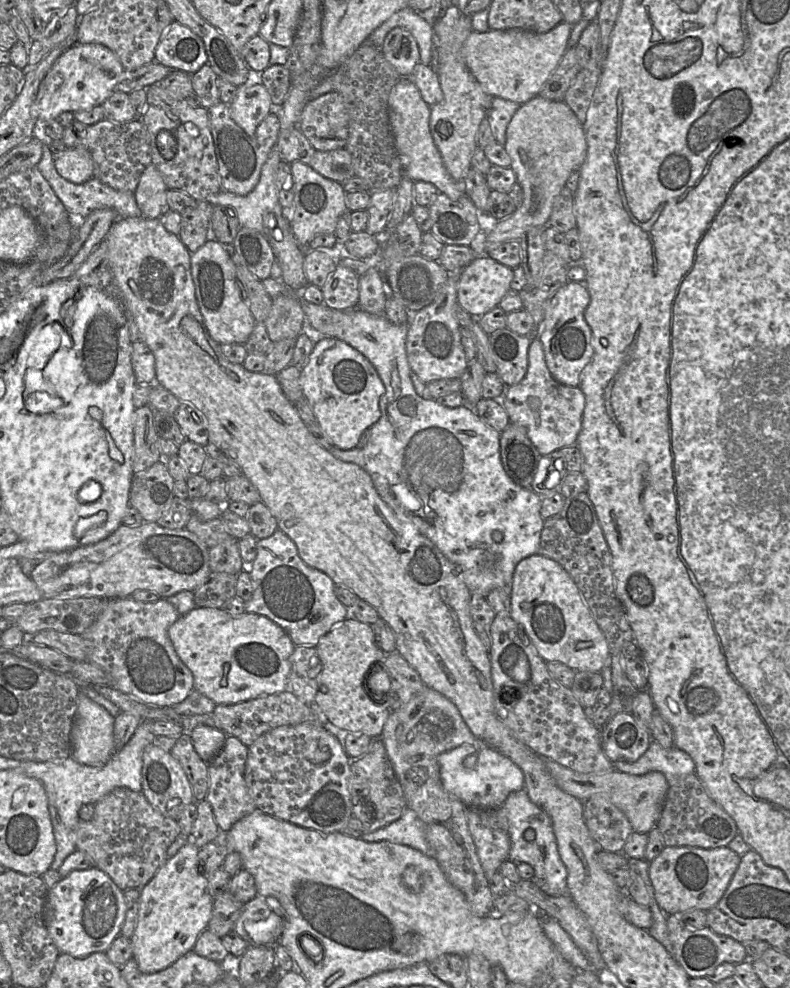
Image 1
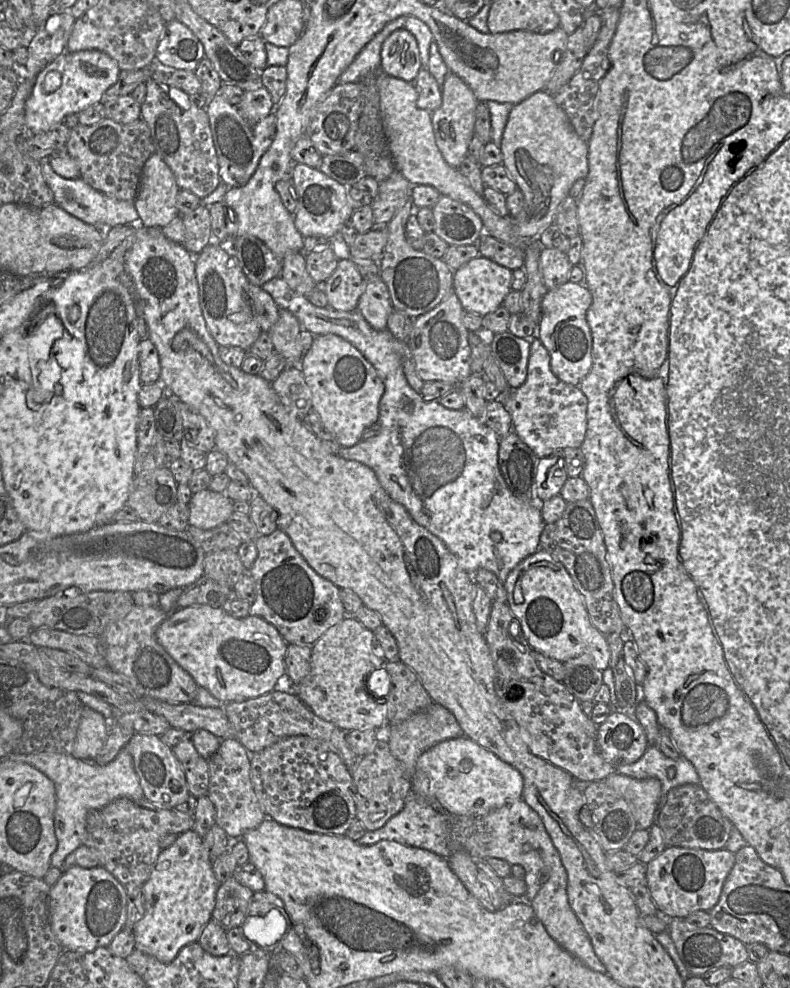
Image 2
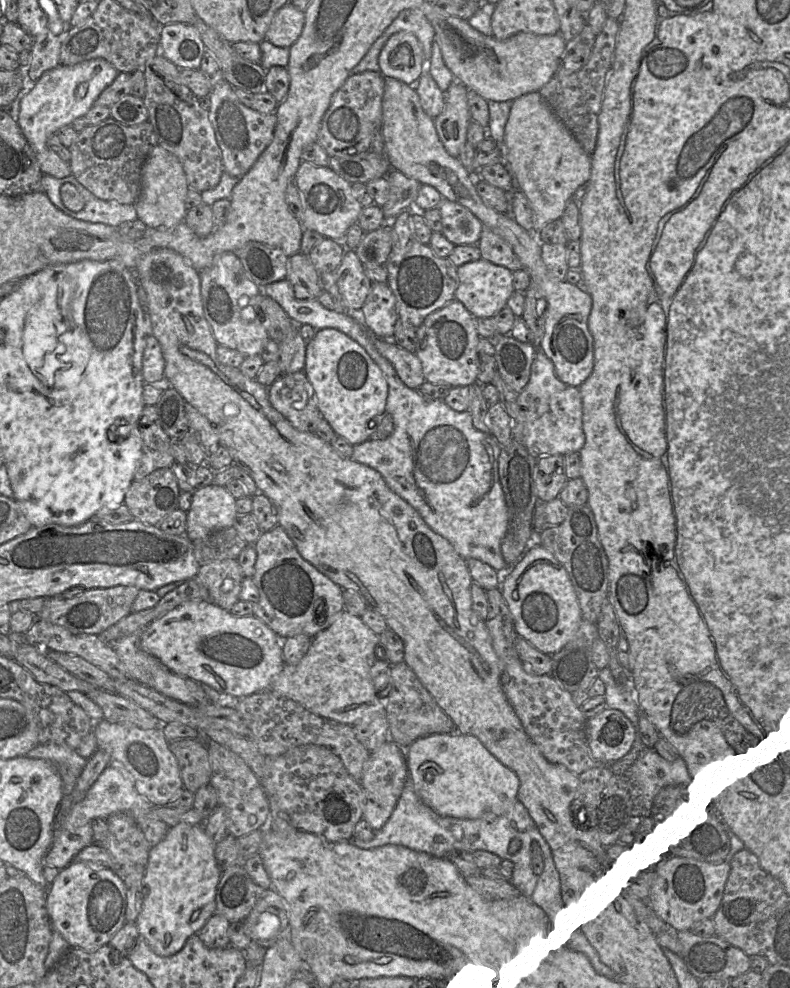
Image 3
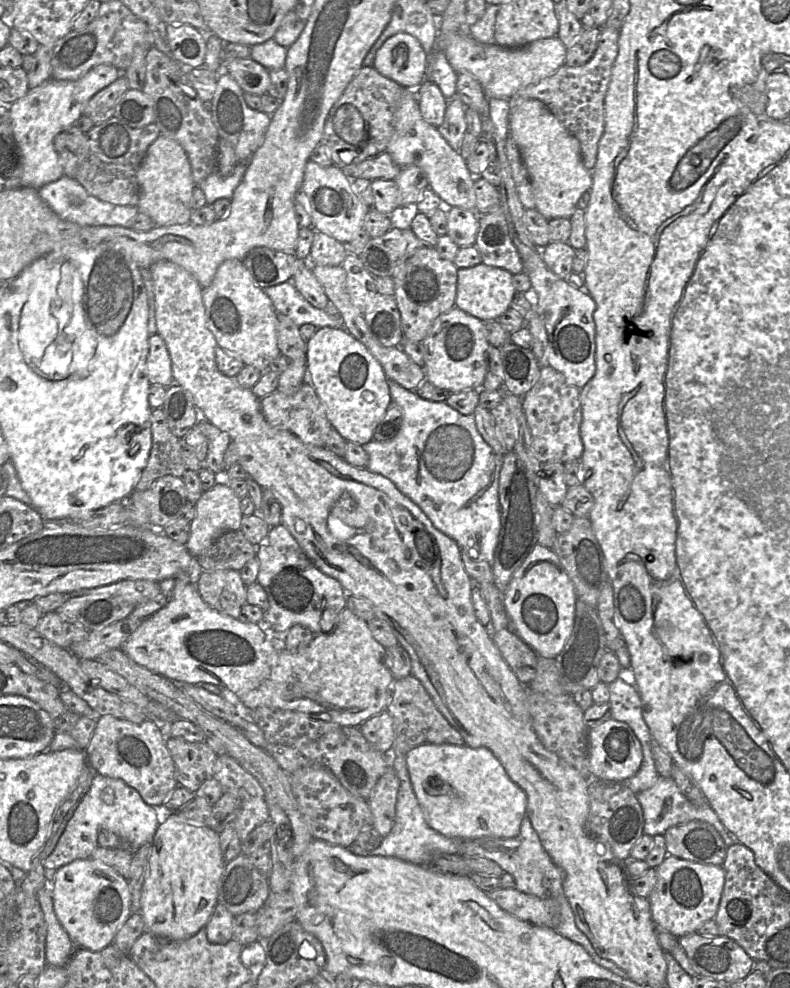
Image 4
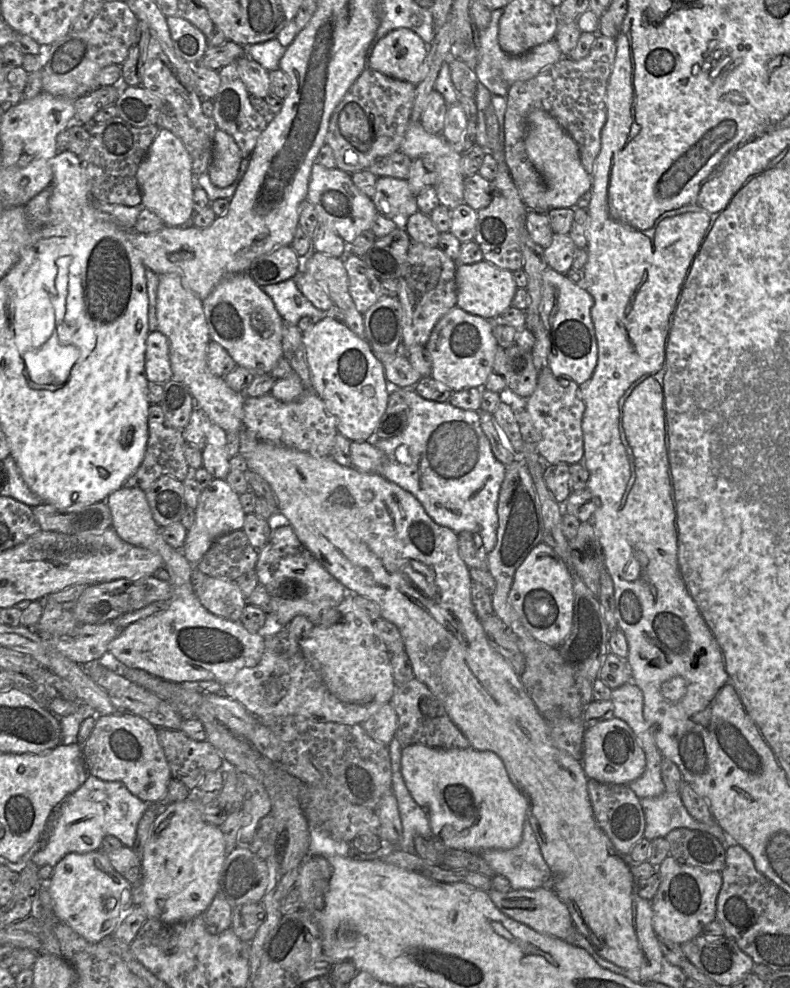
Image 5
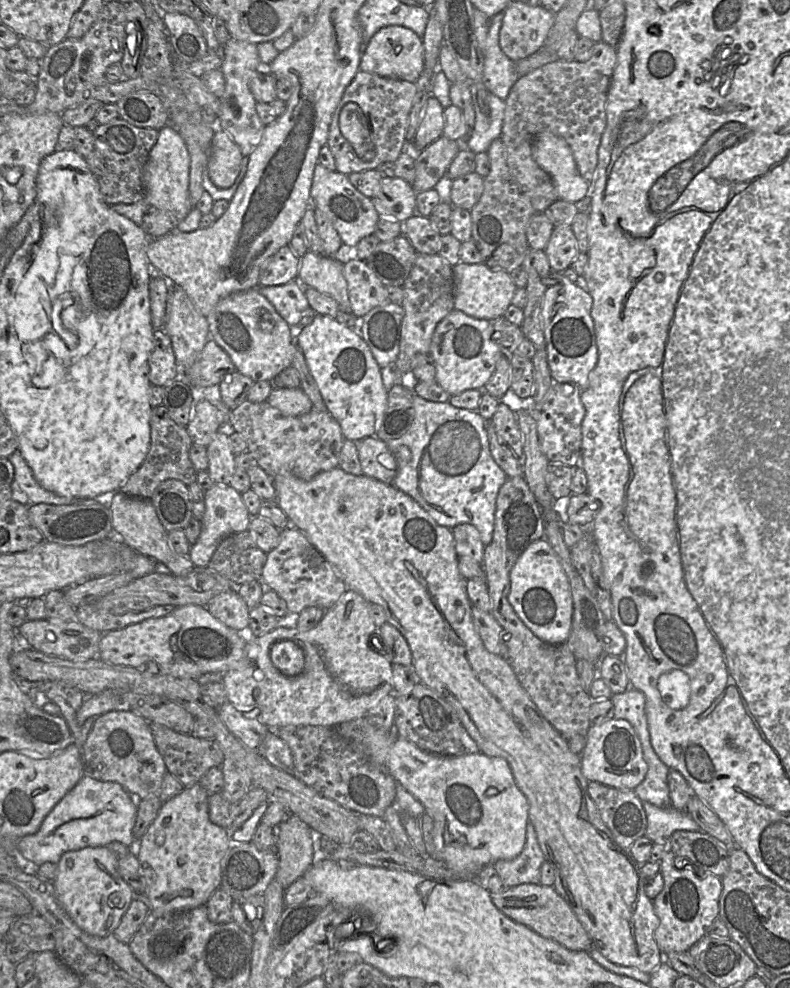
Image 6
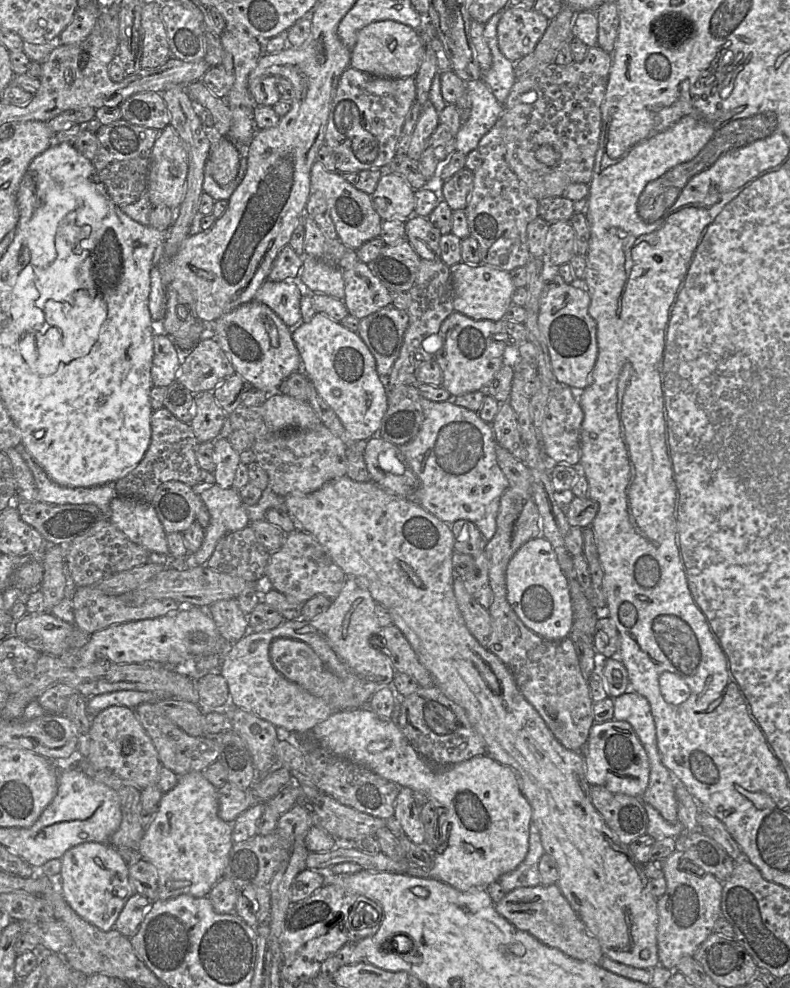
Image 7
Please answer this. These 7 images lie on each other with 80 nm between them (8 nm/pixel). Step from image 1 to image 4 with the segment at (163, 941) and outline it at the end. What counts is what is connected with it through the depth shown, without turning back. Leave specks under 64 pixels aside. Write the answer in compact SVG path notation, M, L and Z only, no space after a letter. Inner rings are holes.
M169 812L155 833L148 873L142 886L140 914L145 931L168 940L181 941L205 927L218 903L225 866L217 832Z

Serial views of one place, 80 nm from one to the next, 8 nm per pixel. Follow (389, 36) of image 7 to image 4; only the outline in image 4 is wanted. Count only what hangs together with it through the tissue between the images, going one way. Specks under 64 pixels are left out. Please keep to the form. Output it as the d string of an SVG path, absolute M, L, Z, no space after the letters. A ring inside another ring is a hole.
M400 32L379 48L372 67L406 89L417 89L427 78L428 55L417 38Z

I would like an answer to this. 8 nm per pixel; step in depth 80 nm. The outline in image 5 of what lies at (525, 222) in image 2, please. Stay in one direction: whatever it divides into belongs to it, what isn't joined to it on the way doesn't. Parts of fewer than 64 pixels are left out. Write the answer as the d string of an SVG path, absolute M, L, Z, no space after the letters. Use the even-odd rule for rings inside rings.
M533 109L528 114L525 148L531 163L543 179L550 209L575 208L579 198L592 189L592 175L581 163L578 144L547 111Z

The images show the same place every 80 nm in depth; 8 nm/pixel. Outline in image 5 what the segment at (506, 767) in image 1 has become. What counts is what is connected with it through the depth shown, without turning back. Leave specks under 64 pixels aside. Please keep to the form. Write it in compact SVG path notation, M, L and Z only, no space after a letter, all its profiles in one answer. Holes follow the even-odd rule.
M409 745L401 751L401 773L410 795L427 813L433 836L446 847L477 852L487 849L508 850L522 838L528 800L511 782L501 758L492 751L442 749Z

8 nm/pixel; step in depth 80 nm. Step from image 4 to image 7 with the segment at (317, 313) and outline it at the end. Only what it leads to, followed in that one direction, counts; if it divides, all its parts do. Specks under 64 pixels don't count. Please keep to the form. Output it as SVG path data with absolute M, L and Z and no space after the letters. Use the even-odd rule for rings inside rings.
M266 280L256 292L254 300L267 305L286 326L294 328L302 321L300 300L304 293L294 280Z

